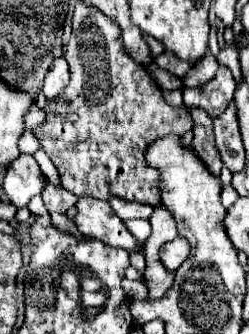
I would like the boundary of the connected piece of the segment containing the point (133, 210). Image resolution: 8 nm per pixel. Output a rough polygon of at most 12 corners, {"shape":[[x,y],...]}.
{"shape":[[121,199],[109,201],[121,221],[149,219],[153,209]]}

